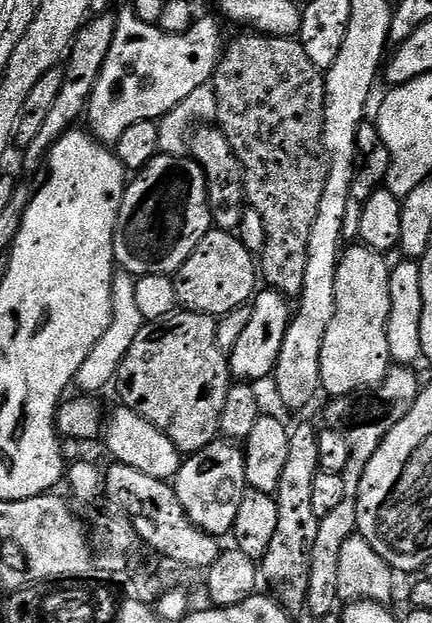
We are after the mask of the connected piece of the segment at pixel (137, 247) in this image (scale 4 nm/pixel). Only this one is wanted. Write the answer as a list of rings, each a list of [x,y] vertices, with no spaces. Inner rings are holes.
[[[159,152],[150,163],[129,179],[126,195],[122,197],[118,223],[114,229],[114,261],[127,274],[173,275],[196,252],[196,244],[212,228],[210,194],[206,191],[206,177],[197,162],[186,156]]]

